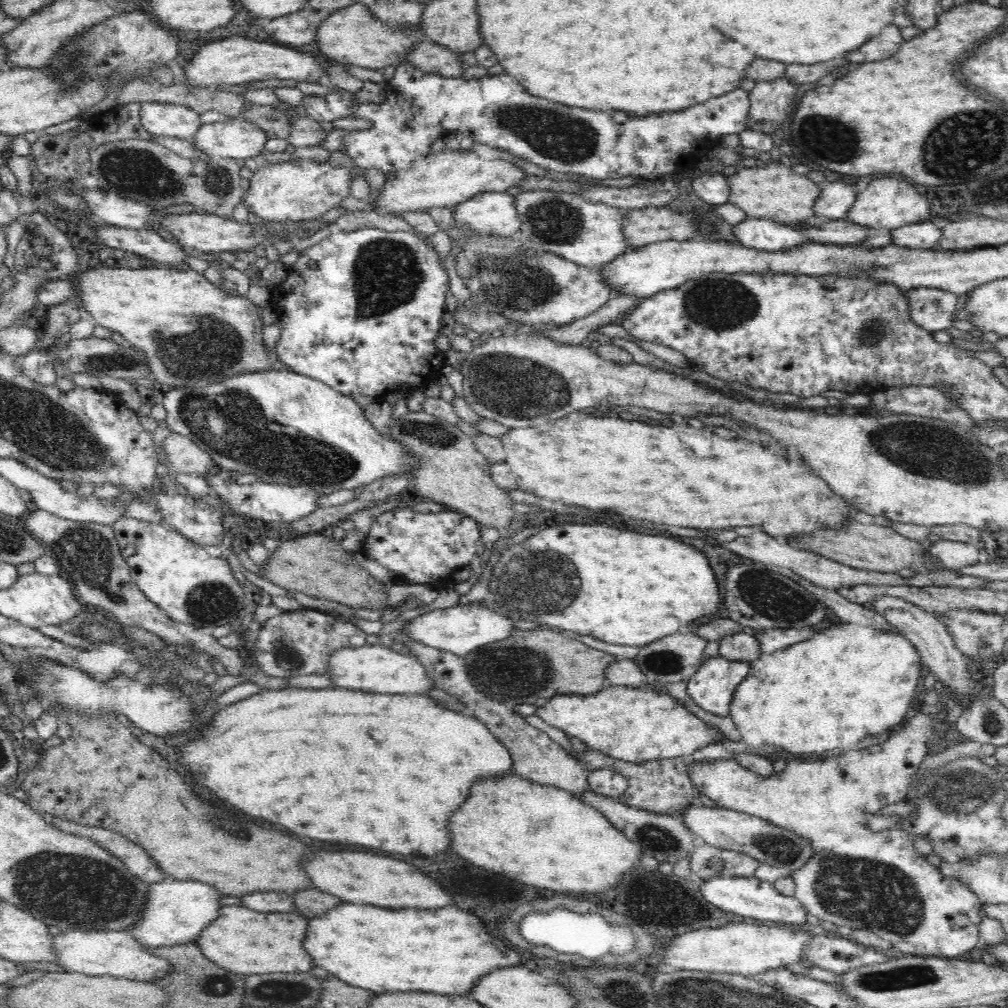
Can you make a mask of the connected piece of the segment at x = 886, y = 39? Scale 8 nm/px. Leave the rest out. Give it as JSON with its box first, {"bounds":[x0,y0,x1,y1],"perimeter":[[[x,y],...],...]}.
{"bounds":[848,23,903,64],"perimeter":[[[894,23],[883,28],[884,30],[882,30],[882,34],[878,34],[878,38],[872,38],[858,50],[852,50],[848,54],[848,62],[862,64],[862,62],[878,62],[882,58],[890,58],[898,50],[903,39],[899,27]]]}

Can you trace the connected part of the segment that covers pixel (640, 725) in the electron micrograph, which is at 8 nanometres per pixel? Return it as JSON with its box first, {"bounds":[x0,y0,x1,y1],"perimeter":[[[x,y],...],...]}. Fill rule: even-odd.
{"bounds":[534,685,713,765],"perimeter":[[[612,685],[598,694],[552,698],[545,706],[537,708],[534,715],[563,730],[568,738],[586,744],[588,753],[641,765],[650,761],[690,758],[696,750],[713,742],[712,733],[706,729],[709,724],[674,702],[672,696],[655,691],[652,685],[646,690]]]}

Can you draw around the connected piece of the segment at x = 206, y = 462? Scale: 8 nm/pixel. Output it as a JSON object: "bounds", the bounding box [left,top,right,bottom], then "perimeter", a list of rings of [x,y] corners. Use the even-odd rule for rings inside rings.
{"bounds":[163,431,214,475],"perimeter":[[[170,431],[163,442],[171,468],[169,475],[177,473],[194,475],[196,472],[207,472],[214,464],[210,454],[200,448],[190,437]]]}

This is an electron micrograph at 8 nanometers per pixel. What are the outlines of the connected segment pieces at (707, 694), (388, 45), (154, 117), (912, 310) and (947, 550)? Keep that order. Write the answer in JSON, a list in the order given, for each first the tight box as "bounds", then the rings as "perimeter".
[{"bounds":[687,656,749,718],"perimeter":[[[722,656],[705,660],[687,683],[688,696],[696,706],[722,718],[729,716],[730,701],[747,677],[749,662],[731,661]]]},{"bounds":[312,4,424,72],"perimeter":[[[351,4],[332,12],[326,20],[320,22],[312,41],[316,42],[318,52],[328,60],[341,65],[355,64],[382,72],[386,66],[396,66],[404,61],[404,54],[408,48],[421,39],[424,38],[421,38],[418,28],[396,33],[394,29],[388,29],[386,25],[382,25],[382,22],[370,18],[366,10],[362,10],[362,5]]]},{"bounds":[141,103,202,139],"perimeter":[[[143,103],[141,115],[144,128],[163,137],[192,139],[202,126],[198,111],[174,103]]]},{"bounds":[904,286,957,332],"perimeter":[[[932,286],[904,292],[910,319],[928,332],[938,332],[953,326],[957,297],[954,293]]]},{"bounds":[929,539,984,569],"perimeter":[[[939,539],[929,546],[932,556],[939,558],[950,569],[961,569],[984,560],[980,548],[971,544]]]}]

